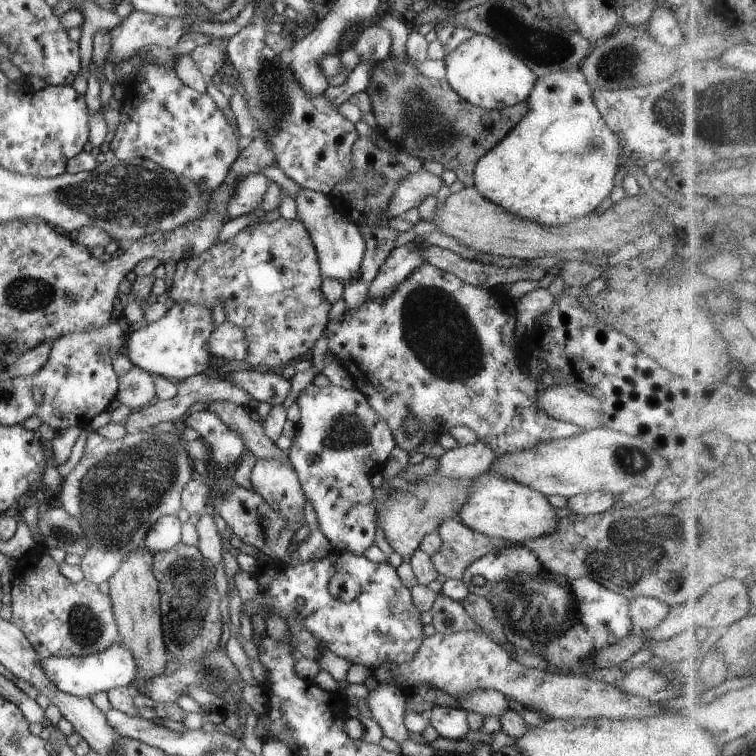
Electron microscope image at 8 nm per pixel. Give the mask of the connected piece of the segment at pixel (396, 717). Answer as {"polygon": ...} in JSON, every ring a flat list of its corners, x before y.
{"polygon":[[378,682,375,689,368,692,368,700,366,700,384,736,396,740,398,744,408,740,410,736,404,726,406,698,407,694,402,689]]}

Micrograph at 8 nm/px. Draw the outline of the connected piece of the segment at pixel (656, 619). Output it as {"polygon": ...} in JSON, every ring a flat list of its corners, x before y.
{"polygon":[[647,596,630,599,630,618,632,619,633,632,644,632,656,628,664,623,668,613,673,611,664,602]]}

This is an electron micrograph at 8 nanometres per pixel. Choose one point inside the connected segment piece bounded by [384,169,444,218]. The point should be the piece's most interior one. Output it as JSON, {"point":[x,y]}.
{"point":[409,193]}

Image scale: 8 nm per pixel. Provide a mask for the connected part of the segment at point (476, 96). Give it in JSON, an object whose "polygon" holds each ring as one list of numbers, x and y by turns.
{"polygon":[[475,33,470,40,461,42,443,57,445,78,454,92,476,106,486,110,502,110,516,106,531,95,537,76,507,46,485,34]]}

